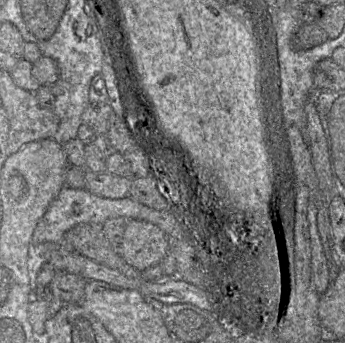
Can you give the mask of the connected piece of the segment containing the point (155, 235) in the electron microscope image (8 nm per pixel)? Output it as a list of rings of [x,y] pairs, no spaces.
[[[128,219],[119,255],[138,271],[159,264],[168,249],[168,237],[155,224],[137,219]]]

